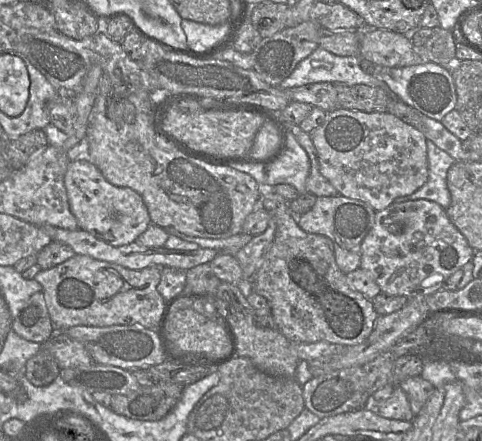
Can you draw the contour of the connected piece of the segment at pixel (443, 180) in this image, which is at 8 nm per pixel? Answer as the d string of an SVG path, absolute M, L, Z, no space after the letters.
M431 140L426 141L428 159L428 180L414 193L397 197L394 202L425 199L436 202L444 209L451 204L451 194L447 187L447 172L456 160L438 148Z

